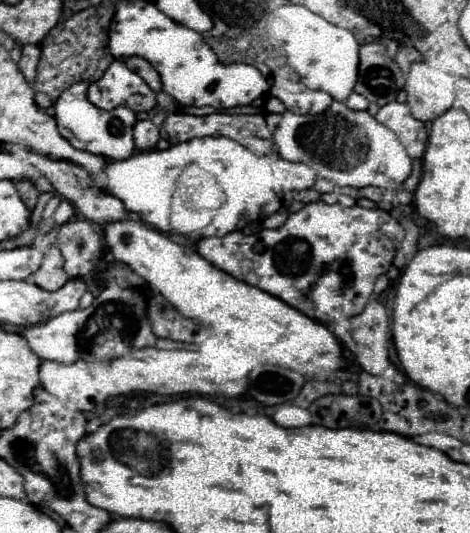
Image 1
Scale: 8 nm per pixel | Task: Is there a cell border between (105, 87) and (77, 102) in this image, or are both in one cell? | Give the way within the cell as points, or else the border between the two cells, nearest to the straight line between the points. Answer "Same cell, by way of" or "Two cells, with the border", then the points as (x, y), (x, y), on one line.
Two cells, with the border (91, 81), (87, 97), (94, 106), (109, 111), (117, 107), (127, 107), (136, 114)

